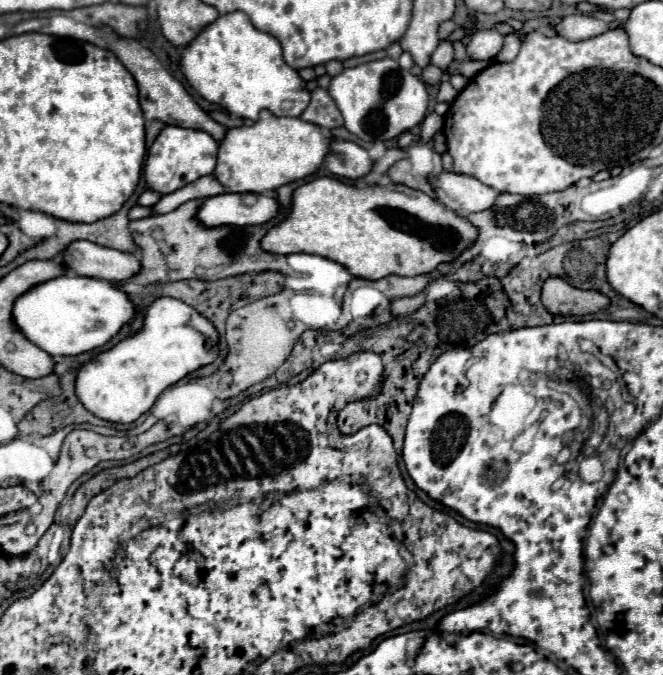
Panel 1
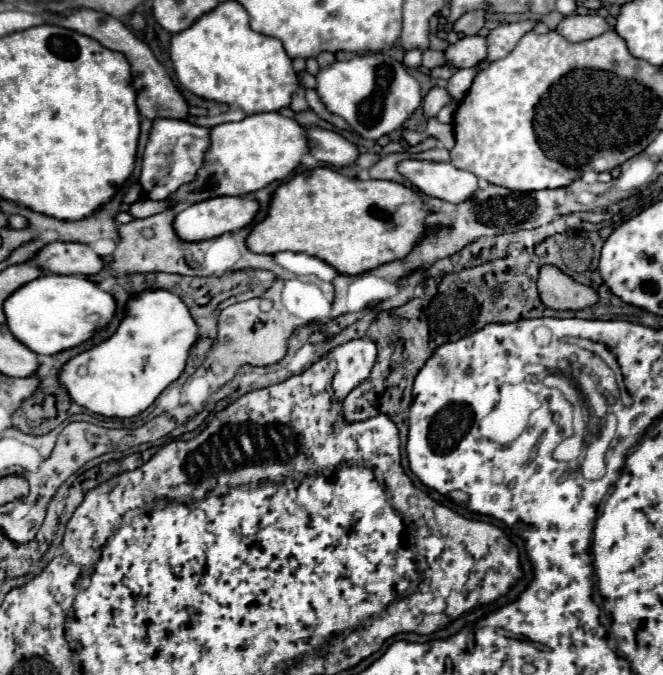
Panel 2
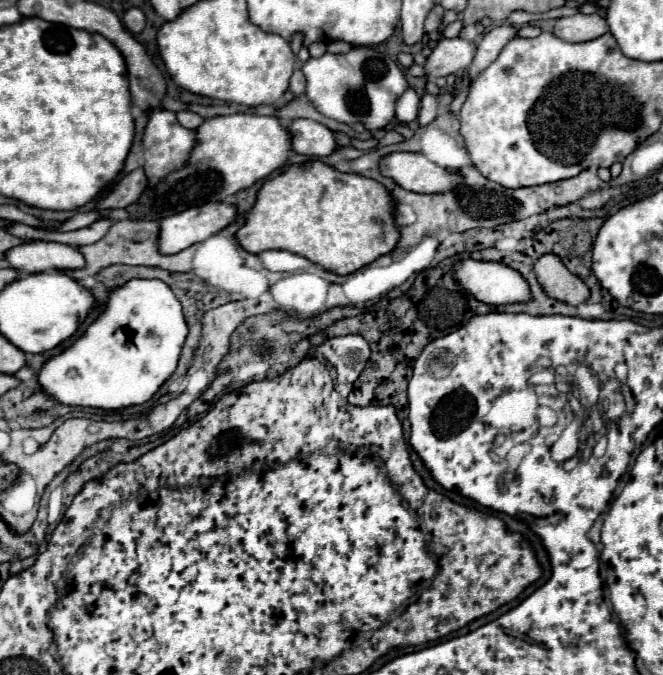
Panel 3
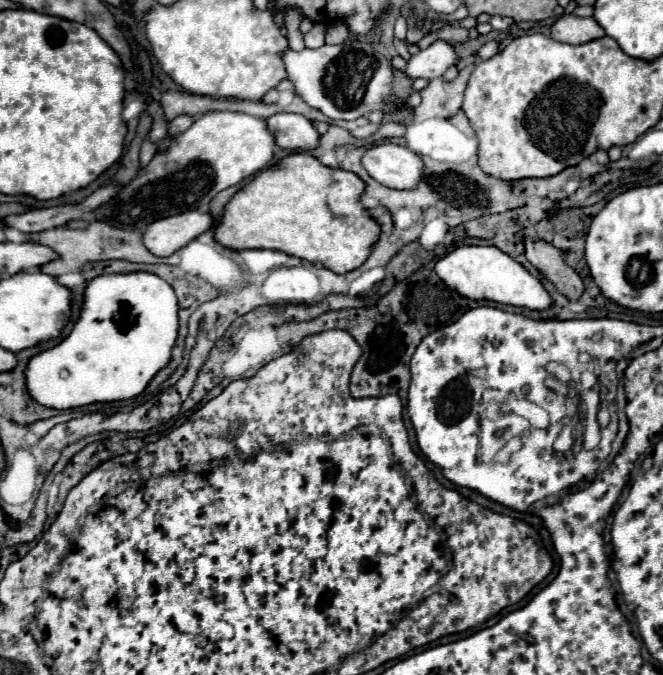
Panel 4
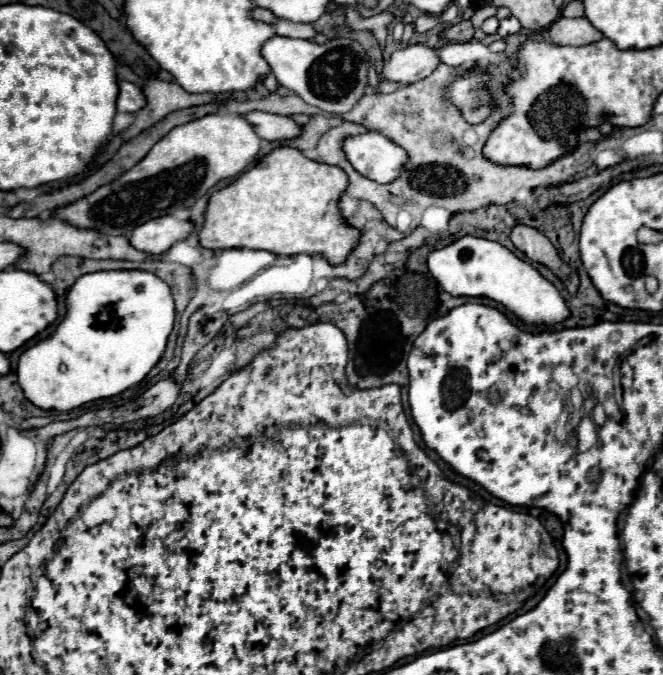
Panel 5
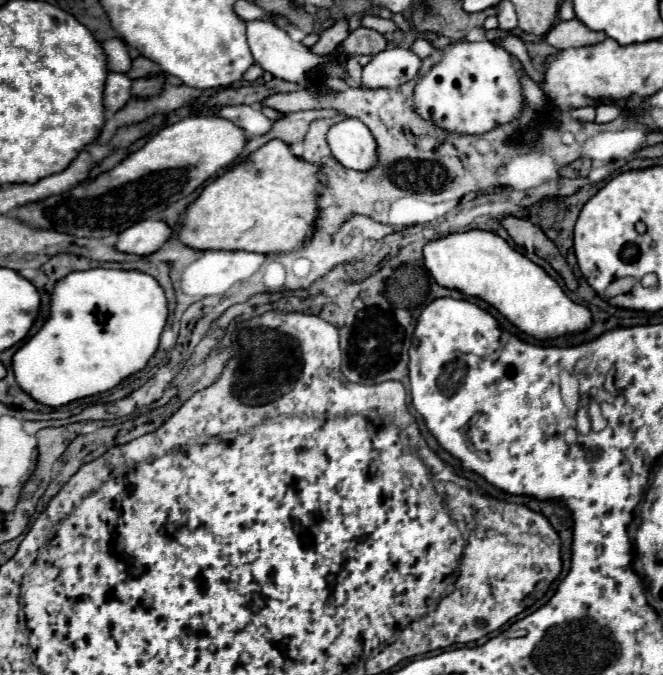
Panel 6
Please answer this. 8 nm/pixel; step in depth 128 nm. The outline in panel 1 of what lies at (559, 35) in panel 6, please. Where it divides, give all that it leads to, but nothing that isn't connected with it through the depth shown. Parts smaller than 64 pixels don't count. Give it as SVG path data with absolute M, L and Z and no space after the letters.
M572 14L572 16L564 16L562 22L554 26L554 30L566 40L580 42L580 40L588 40L604 34L608 30L608 24L588 14Z

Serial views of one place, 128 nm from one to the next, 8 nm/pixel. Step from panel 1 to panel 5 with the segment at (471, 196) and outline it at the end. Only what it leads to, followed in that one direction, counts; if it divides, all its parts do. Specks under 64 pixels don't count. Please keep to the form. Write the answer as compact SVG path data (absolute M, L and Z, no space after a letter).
M374 130L344 138L342 150L356 172L380 184L398 178L402 164L408 160L408 154L400 146Z

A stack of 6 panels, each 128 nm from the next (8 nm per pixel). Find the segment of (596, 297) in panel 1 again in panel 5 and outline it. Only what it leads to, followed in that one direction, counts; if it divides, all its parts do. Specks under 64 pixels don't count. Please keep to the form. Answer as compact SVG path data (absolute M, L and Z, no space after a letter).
M516 224L510 232L510 240L532 262L540 262L540 264L548 266L564 282L564 286L568 288L570 294L574 294L578 290L578 284L580 284L578 274L566 262L560 260L556 248L542 232L538 232L536 228L524 226L524 224Z

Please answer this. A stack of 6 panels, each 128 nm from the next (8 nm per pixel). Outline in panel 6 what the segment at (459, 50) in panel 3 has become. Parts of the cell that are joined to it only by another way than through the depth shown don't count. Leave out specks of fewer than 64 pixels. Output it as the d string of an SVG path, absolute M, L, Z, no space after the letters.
M388 48L362 66L362 88L396 88L412 80L422 60L408 48Z

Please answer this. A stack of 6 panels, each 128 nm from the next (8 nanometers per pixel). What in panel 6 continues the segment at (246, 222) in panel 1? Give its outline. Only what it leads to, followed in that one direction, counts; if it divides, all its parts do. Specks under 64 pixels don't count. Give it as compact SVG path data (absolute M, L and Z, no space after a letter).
M142 220L132 228L126 228L118 234L114 248L120 252L148 256L156 252L170 238L170 228L162 220Z

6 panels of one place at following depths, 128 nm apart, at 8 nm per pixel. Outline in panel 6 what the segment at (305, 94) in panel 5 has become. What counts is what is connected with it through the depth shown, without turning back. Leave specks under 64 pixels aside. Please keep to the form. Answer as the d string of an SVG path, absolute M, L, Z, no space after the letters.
M250 20L250 22L246 22L246 36L248 36L248 46L252 50L254 62L260 64L266 72L270 72L276 78L296 82L302 88L308 88L316 94L336 92L336 88L326 86L326 78L336 78L336 80L346 78L346 66L344 64L334 62L330 56L312 54L304 44L292 42L288 38L288 34L282 28L278 28L272 20Z

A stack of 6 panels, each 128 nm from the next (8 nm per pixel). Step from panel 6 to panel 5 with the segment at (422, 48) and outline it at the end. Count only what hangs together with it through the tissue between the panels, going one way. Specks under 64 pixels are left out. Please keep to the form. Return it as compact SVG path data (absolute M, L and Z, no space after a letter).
M462 42L462 44L446 44L442 48L436 48L438 58L448 64L448 66L462 66L462 64L476 64L476 62L488 62L494 66L504 64L506 54L494 54L488 50L488 46L484 46L482 42Z

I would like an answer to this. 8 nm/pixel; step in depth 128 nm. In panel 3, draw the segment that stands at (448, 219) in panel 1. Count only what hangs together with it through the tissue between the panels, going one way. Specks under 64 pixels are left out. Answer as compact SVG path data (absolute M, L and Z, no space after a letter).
M308 160L302 164L292 164L274 178L264 180L254 206L248 210L244 224L236 232L236 240L250 254L264 250L286 250L308 258L328 272L348 276L368 266L378 256L392 252L400 240L400 232L392 216L392 198L380 182L360 174L338 172L322 160Z

